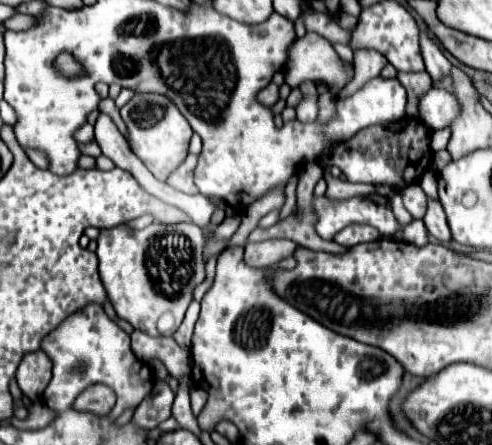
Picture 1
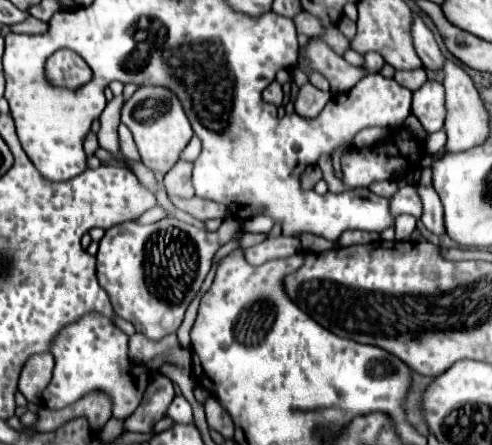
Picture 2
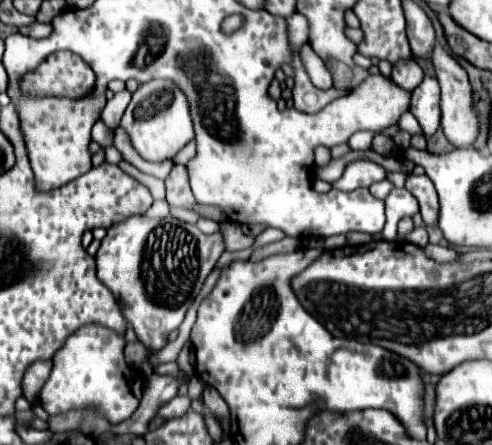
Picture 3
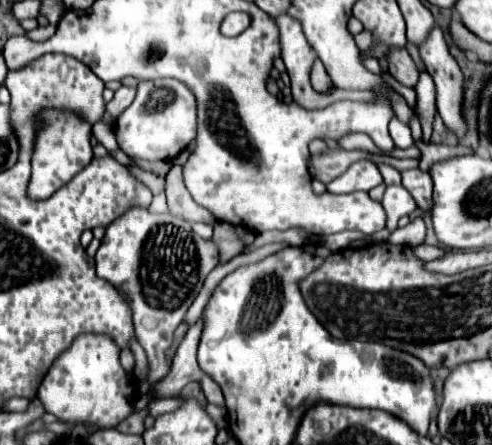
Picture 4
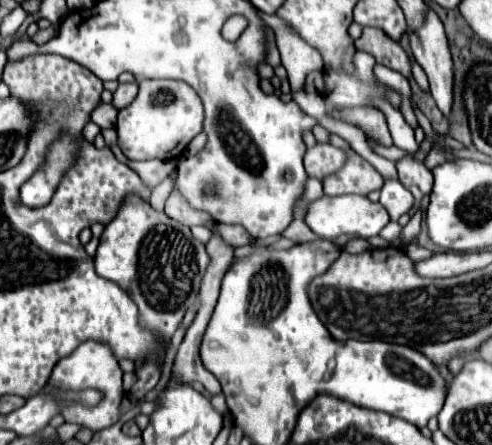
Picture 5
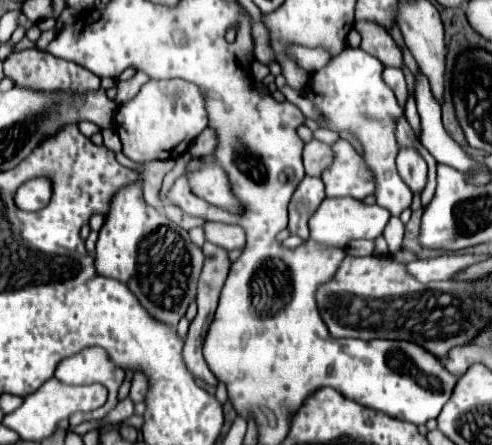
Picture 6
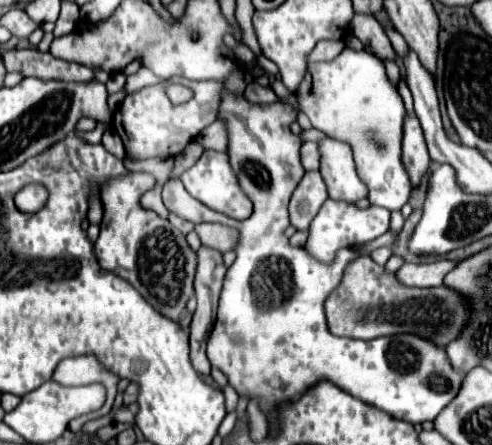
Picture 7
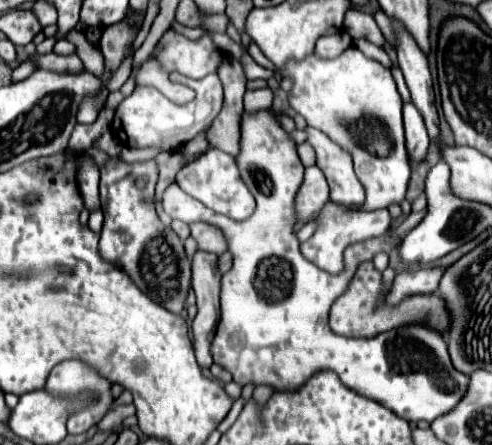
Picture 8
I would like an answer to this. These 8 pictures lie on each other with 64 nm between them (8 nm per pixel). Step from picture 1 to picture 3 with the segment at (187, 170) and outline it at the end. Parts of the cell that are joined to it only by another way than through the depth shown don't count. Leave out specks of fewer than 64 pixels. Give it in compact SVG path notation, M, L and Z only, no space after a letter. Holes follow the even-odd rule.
M176 164L172 168L172 172L166 178L166 200L170 206L176 208L186 208L192 210L196 200L192 196L192 190L188 186L188 174L186 174L186 166Z

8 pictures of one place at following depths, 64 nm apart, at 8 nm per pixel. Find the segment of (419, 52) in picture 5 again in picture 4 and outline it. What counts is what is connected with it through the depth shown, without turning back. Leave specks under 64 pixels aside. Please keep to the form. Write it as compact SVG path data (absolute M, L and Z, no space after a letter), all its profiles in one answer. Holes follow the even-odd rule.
M434 24L434 28L428 34L428 38L418 46L418 52L420 52L420 58L422 58L424 66L426 66L426 72L432 76L432 80L436 84L436 108L438 108L438 114L442 116L444 124L450 130L454 130L454 134L460 138L466 132L466 126L464 126L464 120L462 120L462 114L460 114L462 82L464 82L464 78L462 78L462 72L460 72L456 60L448 52L448 44L446 44L444 34L442 34L438 24Z

